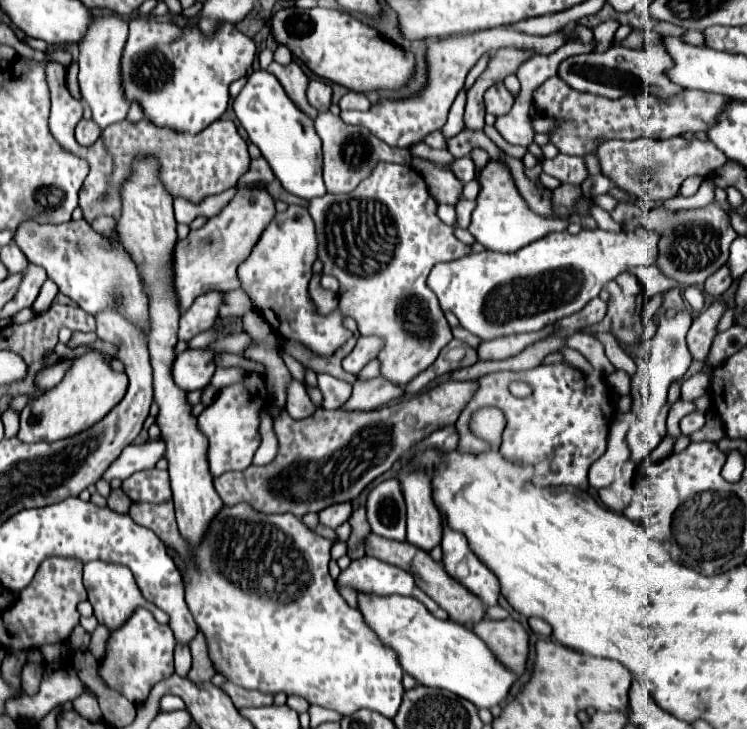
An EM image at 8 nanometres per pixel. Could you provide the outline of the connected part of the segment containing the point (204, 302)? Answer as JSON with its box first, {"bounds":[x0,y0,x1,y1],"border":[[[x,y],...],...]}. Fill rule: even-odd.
{"bounds":[179,292,223,340],"border":[[[207,292],[195,298],[193,306],[181,316],[179,322],[179,340],[191,340],[199,332],[213,328],[219,318],[219,306],[223,304],[223,292]]]}

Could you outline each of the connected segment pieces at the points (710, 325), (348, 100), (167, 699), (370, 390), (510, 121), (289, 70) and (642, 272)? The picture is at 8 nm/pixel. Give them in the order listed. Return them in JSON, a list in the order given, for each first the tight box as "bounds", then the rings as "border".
[{"bounds":[686,300,725,362],"border":[[[715,300],[703,314],[699,314],[693,320],[686,340],[689,352],[695,360],[703,362],[705,356],[709,354],[709,346],[711,346],[711,340],[715,336],[715,334],[711,334],[711,330],[717,328],[717,322],[723,316],[723,310],[725,310],[725,306],[719,300]]]},{"bounds":[339,92,369,110],"border":[[[349,92],[345,98],[339,100],[341,110],[369,110],[369,100],[361,92]]]},{"bounds":[161,694,185,712],"border":[[[167,694],[167,696],[161,698],[161,710],[163,712],[167,712],[167,710],[183,710],[183,708],[185,708],[185,702],[179,696]]]},{"bounds":[343,376,403,410],"border":[[[377,376],[371,380],[357,380],[353,384],[353,394],[345,402],[343,408],[345,410],[375,410],[401,396],[403,396],[403,388],[383,382],[383,376]]]},{"bounds":[495,90,533,148],"border":[[[521,90],[521,94],[515,100],[511,112],[495,120],[497,132],[509,144],[527,148],[533,143],[533,128],[531,128],[531,118],[529,118],[531,96],[533,96],[533,90]]]},{"bounds":[269,62,319,120],"border":[[[273,62],[273,64],[269,66],[269,72],[277,76],[277,80],[281,82],[281,86],[285,88],[287,96],[289,96],[295,104],[299,104],[299,110],[303,110],[303,114],[307,114],[309,118],[315,120],[315,114],[319,114],[319,112],[317,112],[313,106],[309,106],[309,102],[307,102],[305,90],[307,90],[309,78],[305,76],[305,72],[303,72],[295,62],[291,62],[289,66],[281,66],[281,64]]]},{"bounds":[629,266,677,298],"border":[[[639,266],[639,268],[631,268],[629,272],[633,272],[641,280],[643,292],[649,298],[677,285],[675,280],[667,278],[657,266]]]}]

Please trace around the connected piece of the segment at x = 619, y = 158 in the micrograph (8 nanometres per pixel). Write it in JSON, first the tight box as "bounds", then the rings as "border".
{"bounds":[597,136,729,202],"border":[[[683,136],[671,140],[607,140],[597,148],[597,160],[601,174],[607,176],[613,186],[625,190],[631,196],[637,196],[643,202],[661,202],[677,196],[681,182],[689,176],[711,176],[717,168],[729,162],[729,158],[715,148],[711,142],[703,140],[685,140]]]}

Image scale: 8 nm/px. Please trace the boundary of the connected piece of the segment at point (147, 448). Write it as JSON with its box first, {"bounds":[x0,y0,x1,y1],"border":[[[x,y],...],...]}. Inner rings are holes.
{"bounds":[103,440,165,482],"border":[[[161,440],[159,442],[145,442],[141,446],[129,444],[121,452],[121,456],[107,468],[103,478],[107,482],[111,482],[113,478],[125,480],[125,478],[129,478],[131,474],[135,474],[139,470],[153,468],[157,464],[157,460],[163,458],[163,454],[165,454],[165,444]]]}

